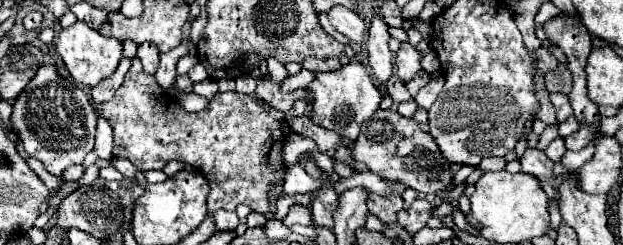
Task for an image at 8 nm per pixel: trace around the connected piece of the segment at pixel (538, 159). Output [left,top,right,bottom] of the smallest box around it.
[521,148,555,198]

